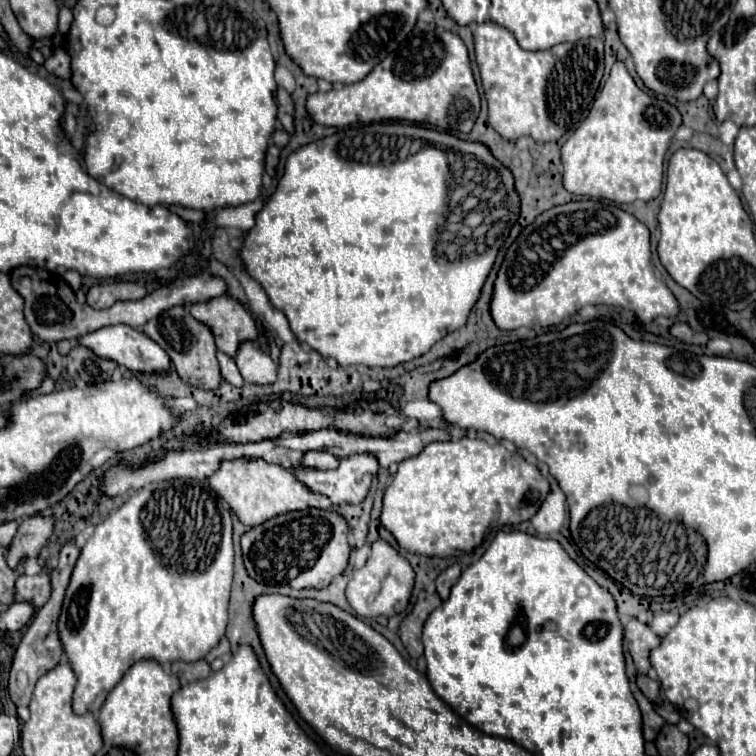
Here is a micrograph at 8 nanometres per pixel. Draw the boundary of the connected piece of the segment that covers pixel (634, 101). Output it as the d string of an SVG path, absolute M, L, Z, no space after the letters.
M616 62L610 70L610 76L600 90L598 98L586 120L578 126L578 130L564 142L562 146L562 186L578 196L590 198L604 198L620 204L630 204L634 200L652 200L660 194L662 188L662 162L668 150L668 142L672 140L674 132L682 124L680 112L664 100L652 98L642 92L632 76L628 74L622 62Z

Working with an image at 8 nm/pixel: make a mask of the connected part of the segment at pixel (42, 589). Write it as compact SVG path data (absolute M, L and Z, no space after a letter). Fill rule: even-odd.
M40 572L36 576L22 576L16 582L16 602L28 602L40 608L50 598L50 576Z

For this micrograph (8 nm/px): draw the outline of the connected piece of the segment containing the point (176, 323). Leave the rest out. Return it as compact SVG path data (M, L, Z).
M174 306L164 310L144 326L144 334L150 336L156 344L160 344L168 356L172 358L174 370L182 378L184 384L200 388L200 390L218 390L222 384L220 366L216 360L216 344L212 338L212 330L204 326L204 322L192 318L192 314L184 306Z

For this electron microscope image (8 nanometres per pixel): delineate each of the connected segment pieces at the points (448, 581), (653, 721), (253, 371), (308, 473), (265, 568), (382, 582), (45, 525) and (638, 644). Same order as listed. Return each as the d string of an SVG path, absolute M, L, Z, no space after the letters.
M452 564L452 566L448 566L446 570L442 570L442 572L438 574L438 578L436 578L436 590L438 590L438 594L440 594L442 600L448 598L450 588L452 588L452 586L456 584L456 580L460 578L460 572L462 572L460 564Z
M632 684L632 694L634 694L634 698L636 698L638 706L640 706L640 712L642 712L644 738L650 740L650 742L654 742L656 736L658 736L658 732L660 732L660 728L662 728L662 724L664 724L664 720L662 720L662 716L658 716L658 714L654 712L650 700L640 692L640 688L638 688L636 684Z
M244 342L236 354L236 364L242 378L248 384L268 386L276 382L276 366L268 352L256 348L252 342Z
M354 454L342 458L336 470L310 470L298 466L294 474L312 492L328 496L332 504L360 504L366 498L378 468L378 460L370 454Z
M306 508L286 512L242 534L244 564L256 582L270 586L288 584L292 588L324 588L348 566L348 532L346 518L334 510Z
M378 540L372 544L372 556L364 564L364 568L354 570L352 580L348 582L346 588L346 598L358 616L376 618L384 614L390 618L406 608L412 594L412 586L414 586L412 566L388 542Z
M28 516L20 522L18 532L12 542L12 550L8 552L8 566L16 568L18 562L30 556L38 556L46 546L50 534L54 530L54 516Z
M632 618L624 628L624 644L626 644L638 672L646 674L650 668L648 654L652 648L656 648L660 644L658 634L654 634L648 624L640 622L638 618Z

